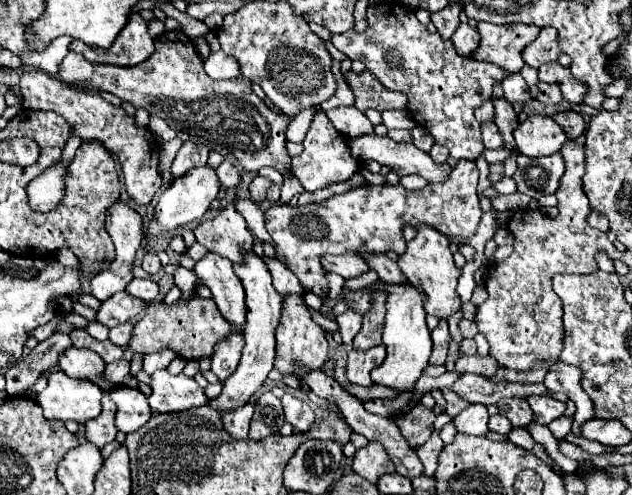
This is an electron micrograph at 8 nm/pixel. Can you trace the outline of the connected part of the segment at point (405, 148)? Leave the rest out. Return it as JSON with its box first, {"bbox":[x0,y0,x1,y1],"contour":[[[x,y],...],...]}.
{"bbox":[345,133,449,181],"contour":[[[377,133],[347,137],[345,143],[357,161],[377,161],[381,165],[391,167],[399,177],[403,175],[421,175],[427,181],[445,181],[449,177],[449,165],[437,165],[429,153],[419,151],[413,143],[397,143],[387,135],[381,137]]]}

